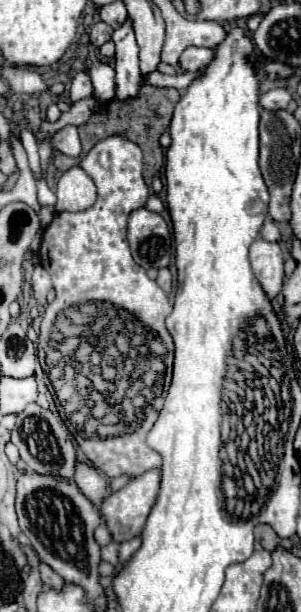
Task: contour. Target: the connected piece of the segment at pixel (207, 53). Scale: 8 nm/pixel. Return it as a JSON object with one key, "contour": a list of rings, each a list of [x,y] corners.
{"contour":[[[187,47],[181,53],[179,65],[185,71],[199,71],[199,69],[207,67],[213,57],[215,57],[215,53],[211,49],[205,49],[205,47]]]}

